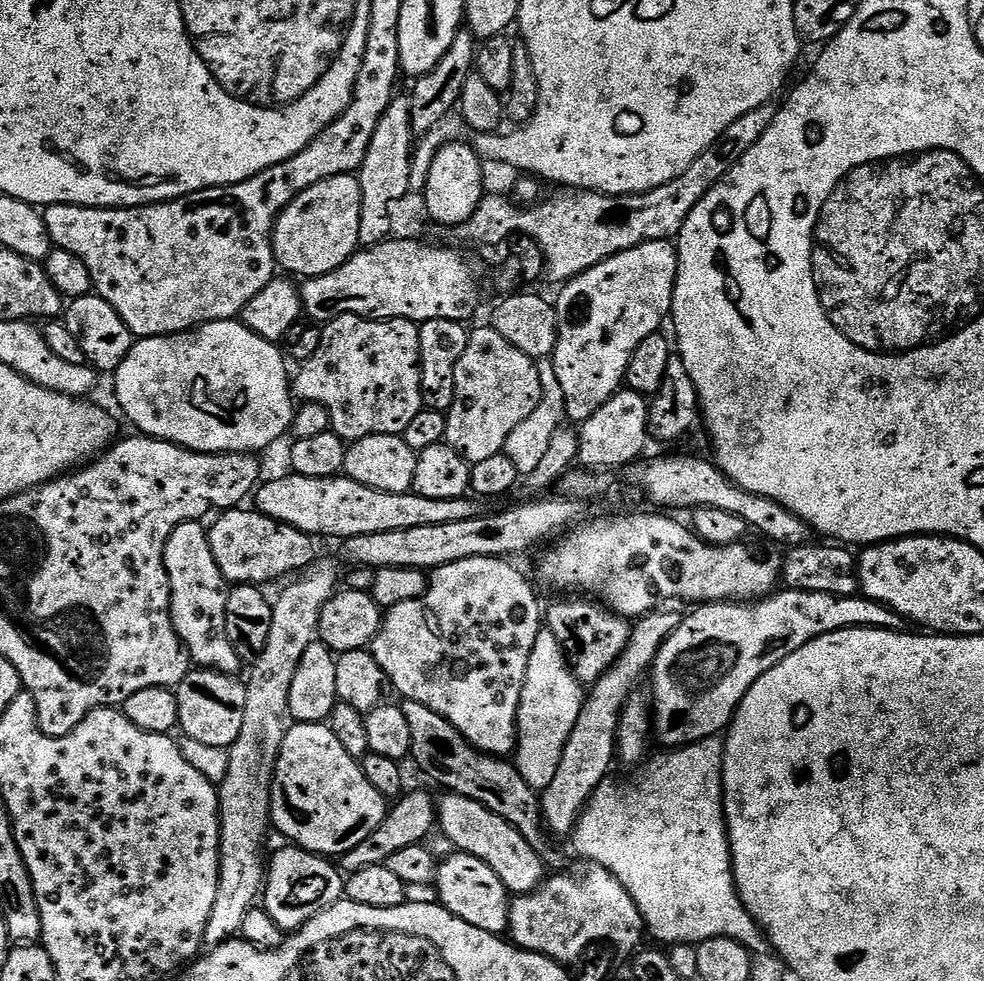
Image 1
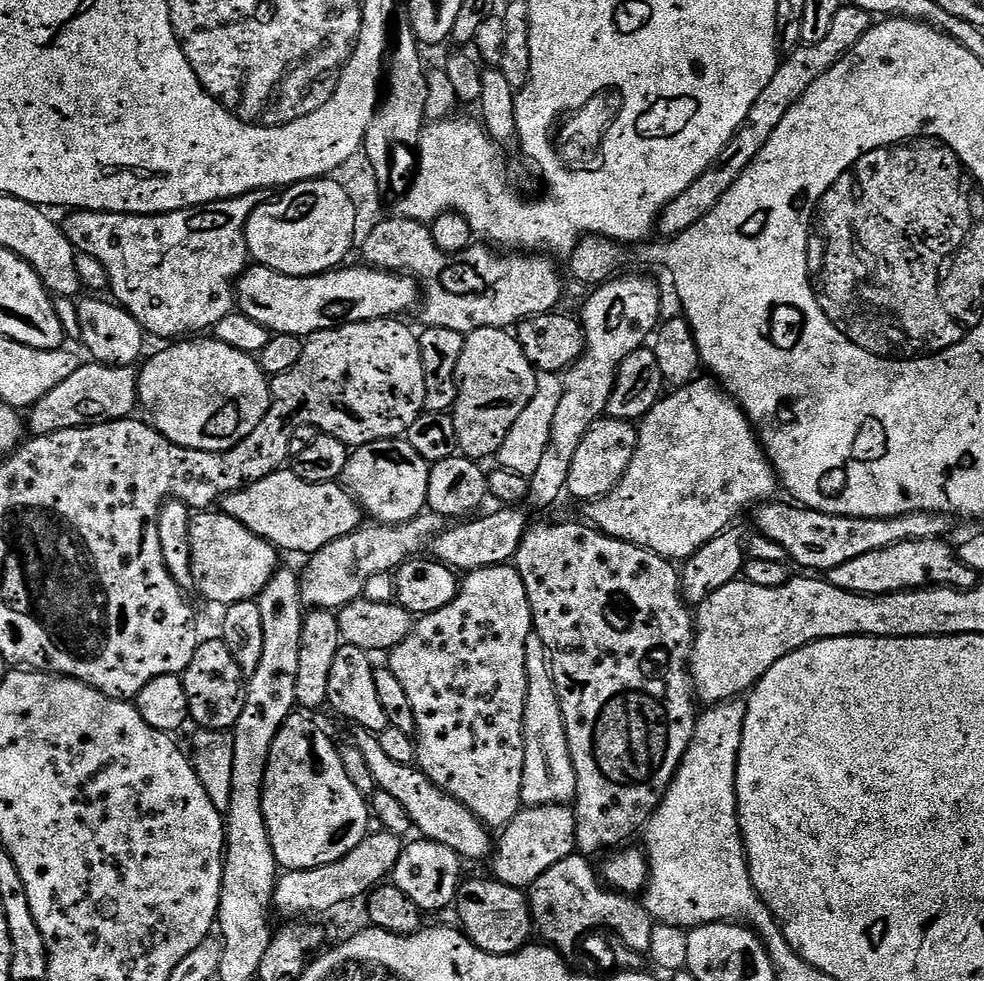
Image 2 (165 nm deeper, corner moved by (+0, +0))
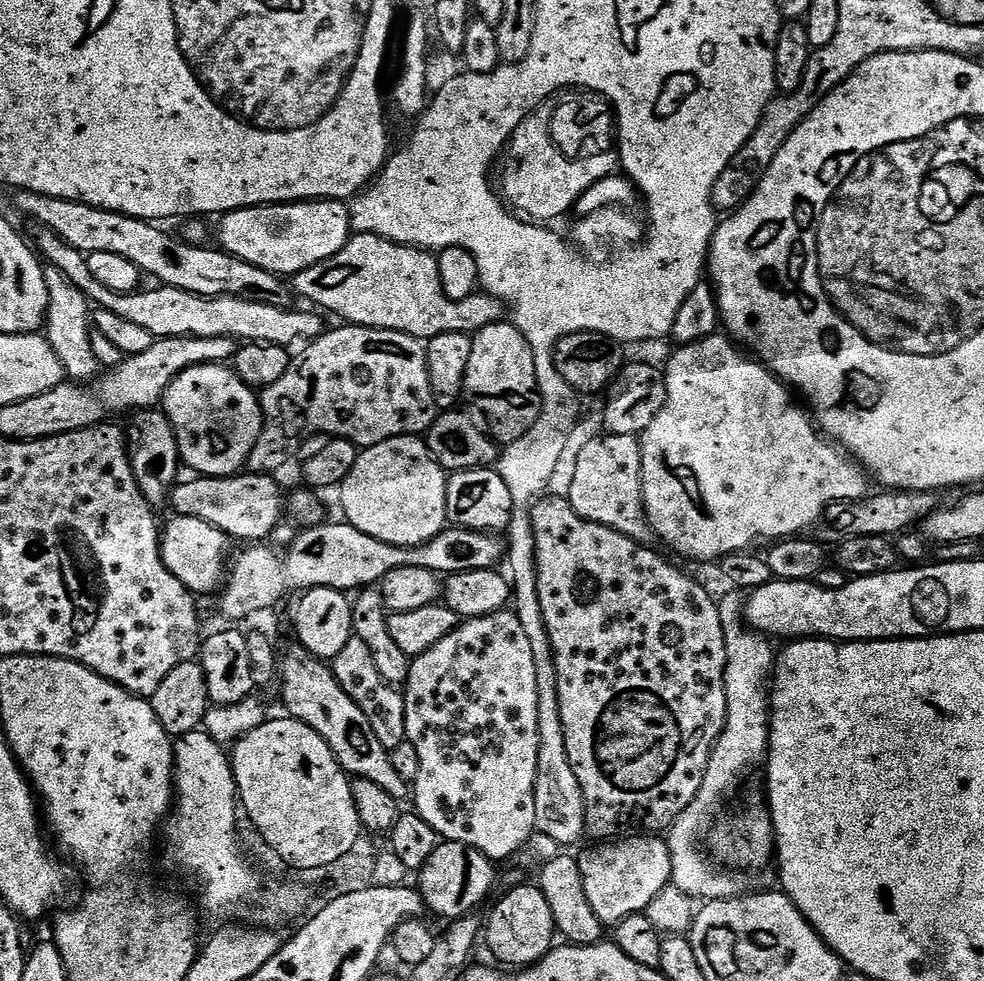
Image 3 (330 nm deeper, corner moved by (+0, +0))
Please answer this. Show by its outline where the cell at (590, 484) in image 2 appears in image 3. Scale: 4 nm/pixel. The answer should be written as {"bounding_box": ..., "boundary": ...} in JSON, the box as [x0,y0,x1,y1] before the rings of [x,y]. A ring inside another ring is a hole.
{"bounding_box":[566,435,650,542],"boundary":[[[597,435],[581,448],[574,482],[566,499],[583,520],[621,532],[637,542],[647,541],[650,529],[644,515],[640,440],[634,436]]]}

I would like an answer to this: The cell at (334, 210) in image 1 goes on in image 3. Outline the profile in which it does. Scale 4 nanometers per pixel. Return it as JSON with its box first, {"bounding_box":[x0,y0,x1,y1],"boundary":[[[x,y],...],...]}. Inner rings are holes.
{"bounding_box":[214,200,352,278],"boundary":[[[298,200],[290,204],[261,204],[258,208],[239,208],[233,212],[225,212],[219,217],[219,220],[220,229],[214,232],[214,236],[220,239],[218,244],[223,251],[229,252],[231,256],[242,262],[250,262],[250,266],[258,266],[281,278],[291,278],[310,266],[318,266],[318,262],[326,262],[326,258],[334,258],[334,254],[338,254],[338,250],[342,250],[342,246],[346,246],[352,232],[352,223],[348,217],[348,204],[342,200]]]}

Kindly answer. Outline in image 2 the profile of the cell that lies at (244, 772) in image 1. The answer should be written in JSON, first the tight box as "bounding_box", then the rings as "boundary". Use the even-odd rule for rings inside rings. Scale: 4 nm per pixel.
{"bounding_box":[299,510,450,610],"boundary":[[[431,510],[420,512],[410,522],[401,524],[381,524],[379,522],[368,522],[356,529],[355,532],[346,534],[326,546],[322,550],[311,553],[307,557],[308,565],[299,573],[301,602],[308,610],[339,610],[347,606],[350,602],[361,599],[364,594],[366,582],[374,578],[374,574],[395,573],[396,570],[408,560],[417,559],[420,552],[429,547],[434,538],[438,538],[450,527],[449,517],[438,514]]]}

